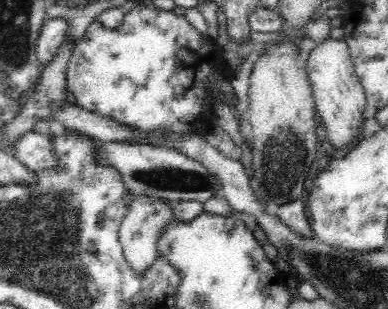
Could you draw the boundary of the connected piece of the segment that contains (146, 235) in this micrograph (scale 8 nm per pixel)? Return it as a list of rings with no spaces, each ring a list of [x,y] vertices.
[[[133,193],[132,196],[128,196],[127,213],[125,213],[123,221],[119,225],[118,240],[123,246],[128,266],[136,274],[143,274],[158,258],[156,242],[160,238],[160,232],[168,224],[168,220],[172,220],[174,216],[171,206],[167,205],[168,202],[165,199],[149,197],[148,195],[136,195],[136,193]]]

